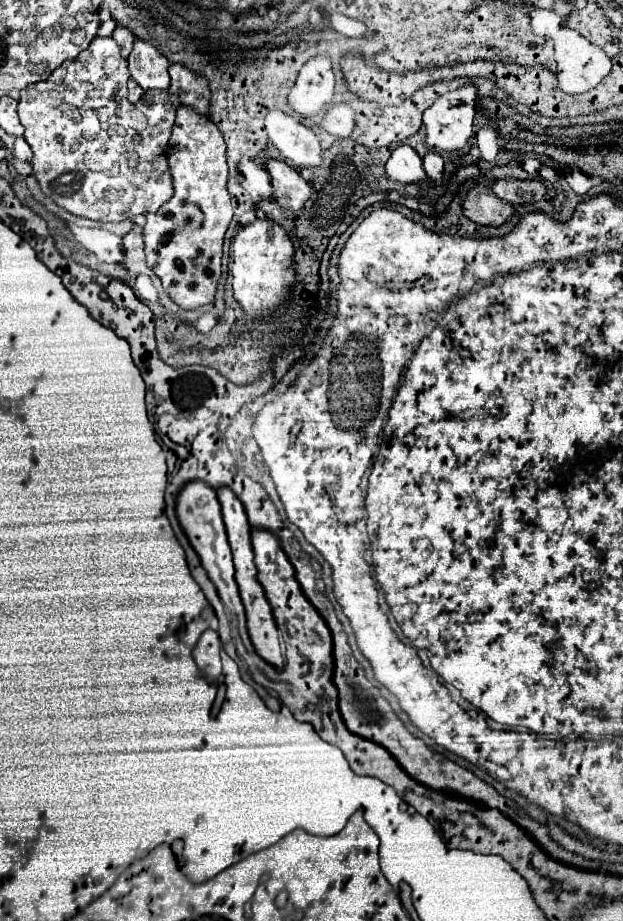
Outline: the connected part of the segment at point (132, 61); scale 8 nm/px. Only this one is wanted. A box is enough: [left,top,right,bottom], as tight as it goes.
[128,41,170,91]

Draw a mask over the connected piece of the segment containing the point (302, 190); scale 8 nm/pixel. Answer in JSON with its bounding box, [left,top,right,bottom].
[266,159,312,213]

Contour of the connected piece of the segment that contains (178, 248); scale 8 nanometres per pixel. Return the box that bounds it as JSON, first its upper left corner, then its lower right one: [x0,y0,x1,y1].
[142,107,232,309]

